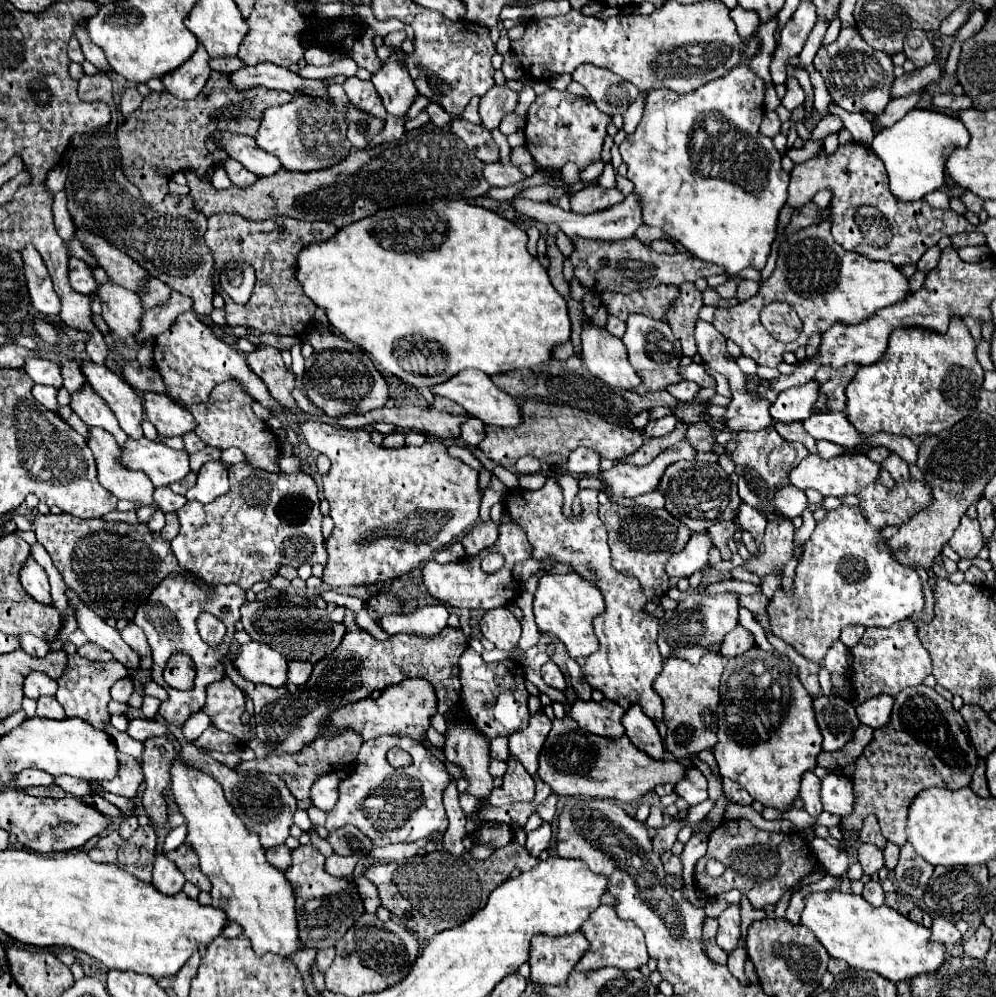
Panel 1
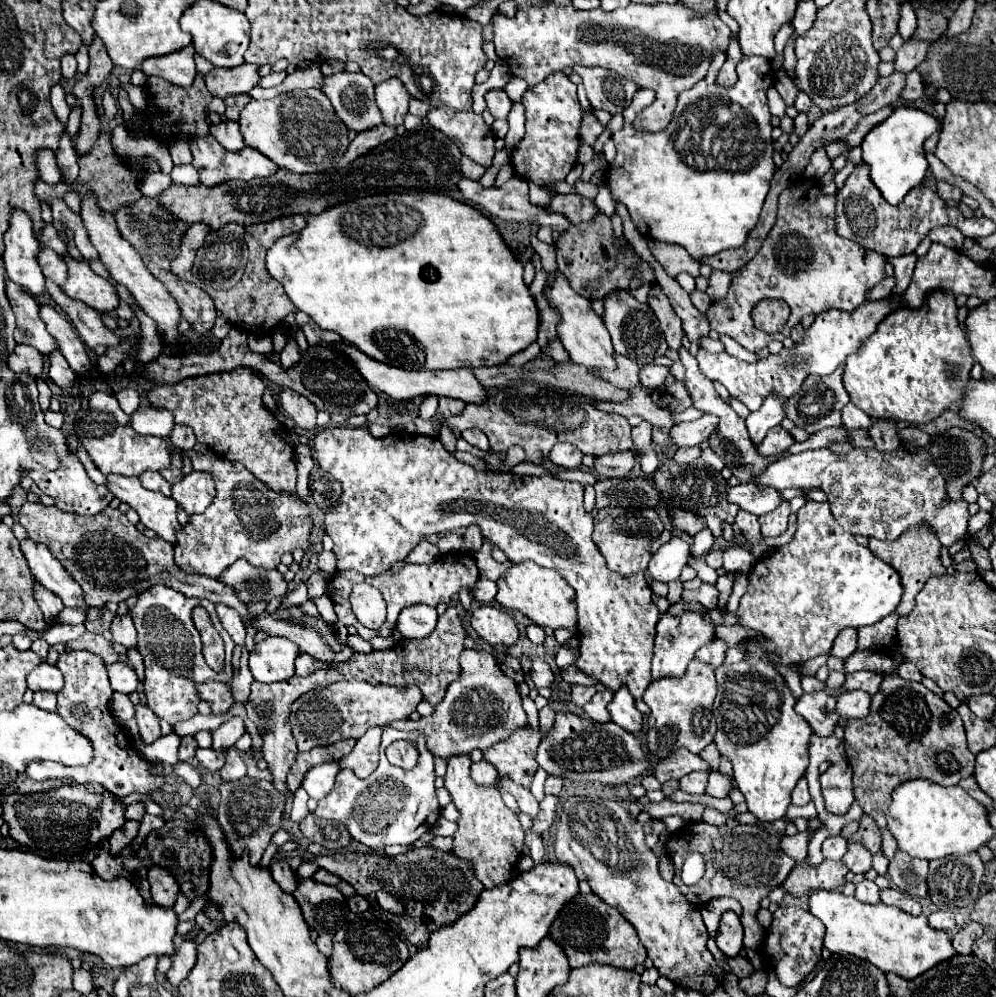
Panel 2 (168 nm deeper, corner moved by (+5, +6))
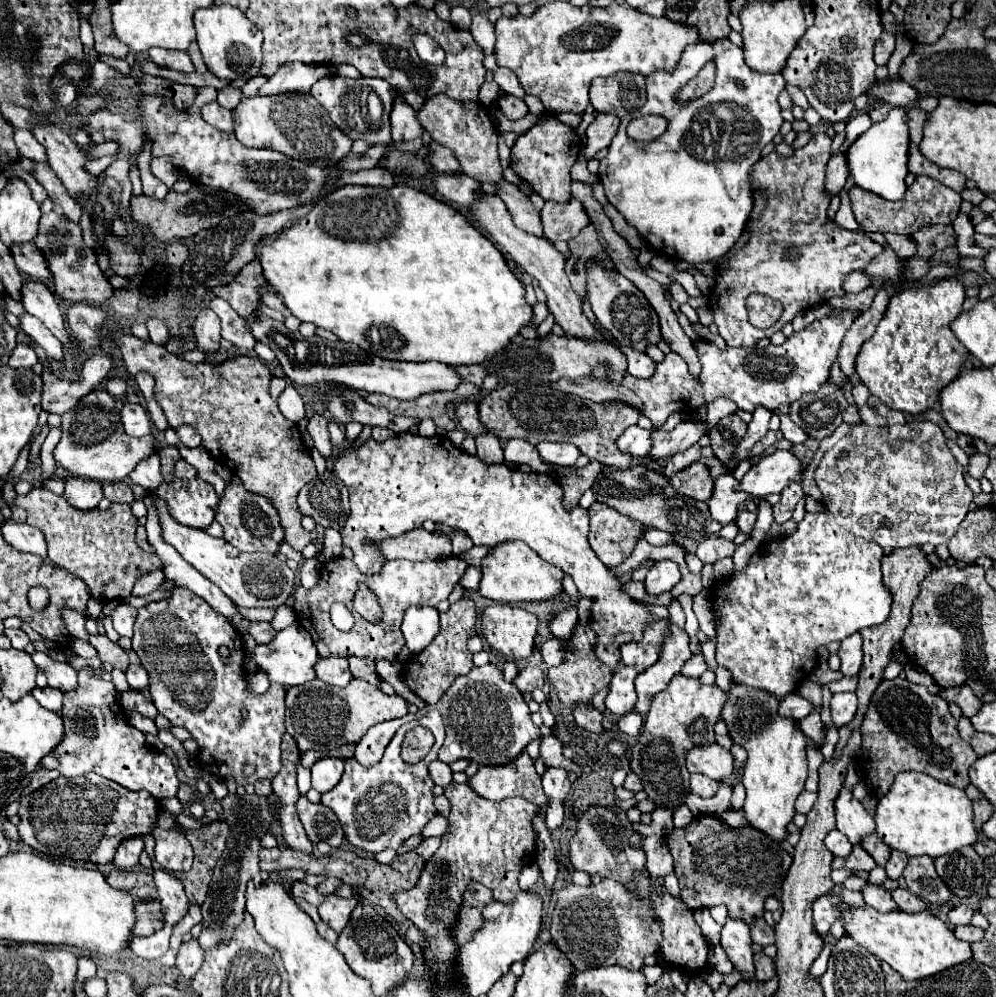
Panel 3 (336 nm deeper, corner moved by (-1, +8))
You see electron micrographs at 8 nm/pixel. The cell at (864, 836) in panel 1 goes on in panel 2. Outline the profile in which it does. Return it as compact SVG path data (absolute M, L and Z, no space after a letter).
M867 815L861 817L859 829L857 829L857 833L853 833L849 837L849 841L863 843L871 853L879 853L881 851L881 835L879 835L879 829L877 829L875 821L871 817L867 817Z

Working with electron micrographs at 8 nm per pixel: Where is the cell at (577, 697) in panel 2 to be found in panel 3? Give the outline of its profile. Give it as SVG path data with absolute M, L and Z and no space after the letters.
M577 707L577 711L573 711L573 717L575 717L575 723L589 731L589 733L595 733L595 735L603 735L605 729L603 729L603 715L595 709L595 707Z

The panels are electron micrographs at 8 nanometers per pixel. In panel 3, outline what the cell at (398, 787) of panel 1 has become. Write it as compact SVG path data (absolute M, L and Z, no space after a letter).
M431 709L425 717L421 717L421 725L433 733L435 743L431 751L419 763L413 765L401 759L401 743L405 739L405 733L417 725L419 721L403 725L387 745L381 763L373 767L363 767L355 757L347 759L341 781L331 791L321 795L321 803L335 811L345 831L345 839L353 847L363 849L367 853L379 853L385 849L397 851L405 839L409 839L411 835L419 835L425 823L437 815L437 809L433 805L433 781L429 777L427 767L433 759L437 759L437 751L441 749L445 739L445 727L437 709Z

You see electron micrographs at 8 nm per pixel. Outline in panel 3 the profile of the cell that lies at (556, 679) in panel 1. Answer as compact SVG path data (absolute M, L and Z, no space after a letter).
M527 665L527 667L523 667L519 673L517 673L517 677L513 679L513 685L519 689L519 693L533 693L535 689L539 689L539 687L543 687L543 683L545 683L545 673L543 673L543 669L539 669L539 667L531 667L531 665Z

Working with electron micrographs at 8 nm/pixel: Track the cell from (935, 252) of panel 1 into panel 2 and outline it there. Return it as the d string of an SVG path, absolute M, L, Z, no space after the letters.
M911 253L911 255L905 255L905 257L895 257L895 259L889 259L895 267L895 277L897 279L897 287L893 289L893 293L903 293L911 281L911 275L913 275L913 269L915 269L915 263L917 263L917 255Z

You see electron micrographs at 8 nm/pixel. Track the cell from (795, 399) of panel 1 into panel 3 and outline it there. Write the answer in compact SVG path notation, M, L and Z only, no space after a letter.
M757 407L757 409L755 409L753 421L749 423L745 437L743 437L743 439L739 441L739 445L735 447L731 459L729 459L727 463L723 463L725 473L731 473L743 459L747 459L751 447L769 431L769 417L771 417L771 415L773 415L773 413L771 413L769 409L765 409L765 407Z

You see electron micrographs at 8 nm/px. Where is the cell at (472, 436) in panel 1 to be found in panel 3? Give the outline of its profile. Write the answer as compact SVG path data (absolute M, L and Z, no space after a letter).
M487 433L487 435L479 435L475 437L477 441L477 457L485 463L485 465L497 465L497 463L503 463L503 447L501 447L501 441Z

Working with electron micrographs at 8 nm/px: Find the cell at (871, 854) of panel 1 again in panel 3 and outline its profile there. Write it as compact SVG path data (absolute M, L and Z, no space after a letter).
M861 845L853 847L849 857L835 857L831 863L833 869L849 869L849 871L871 871L875 867L873 859L869 859L869 855L865 855L865 849Z

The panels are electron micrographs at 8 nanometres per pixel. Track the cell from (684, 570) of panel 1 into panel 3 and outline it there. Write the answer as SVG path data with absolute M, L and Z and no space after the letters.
M665 559L665 561L653 563L653 567L649 569L643 585L645 585L645 591L649 595L661 595L661 593L671 591L671 587L675 583L679 583L679 579L681 579L679 567L673 561Z

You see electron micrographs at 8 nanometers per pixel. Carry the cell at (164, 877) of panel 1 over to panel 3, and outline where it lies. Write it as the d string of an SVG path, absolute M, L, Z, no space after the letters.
M163 869L153 871L153 879L159 889L161 911L163 911L165 923L169 923L173 927L187 915L189 905L191 905L185 891L183 891L183 883Z

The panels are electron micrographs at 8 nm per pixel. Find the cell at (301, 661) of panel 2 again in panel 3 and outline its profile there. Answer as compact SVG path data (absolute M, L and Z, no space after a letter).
M329 657L329 659L319 659L319 661L317 661L317 679L325 681L325 683L329 683L329 685L347 687L349 681L353 679L353 675L351 675L351 671L349 671L347 659Z

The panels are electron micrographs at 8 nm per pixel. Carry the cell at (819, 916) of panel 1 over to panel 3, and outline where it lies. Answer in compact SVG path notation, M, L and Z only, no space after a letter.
M843 905L841 909L843 909L841 917L845 921L845 931L851 935L851 939L863 945L879 961L889 963L889 967L895 969L905 981L931 977L973 957L971 945L967 941L957 941L953 931L949 931L949 927L929 911L915 913L915 915L905 911L879 913L869 905L865 907Z

